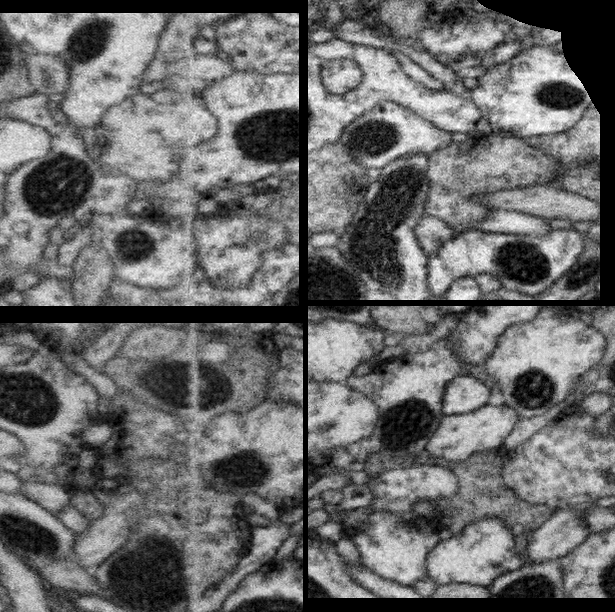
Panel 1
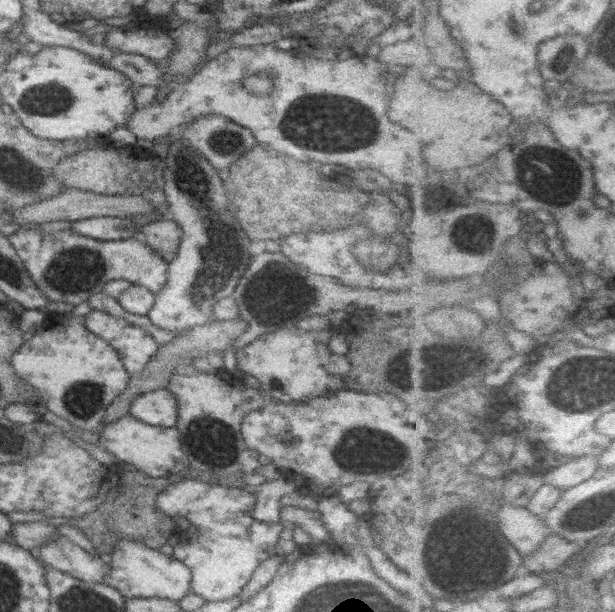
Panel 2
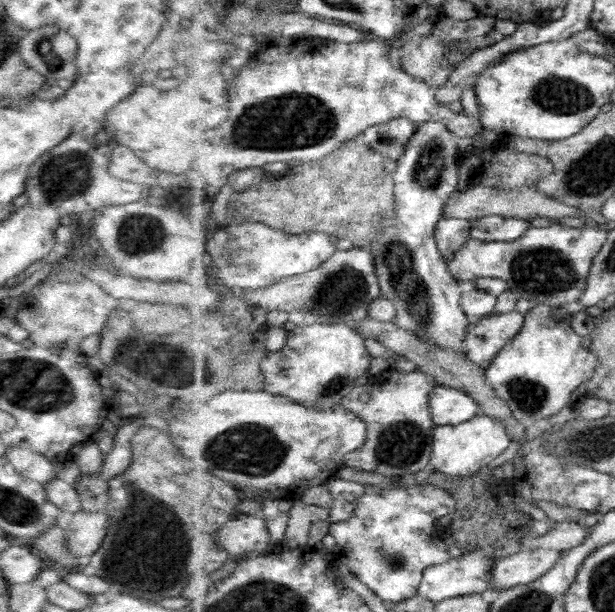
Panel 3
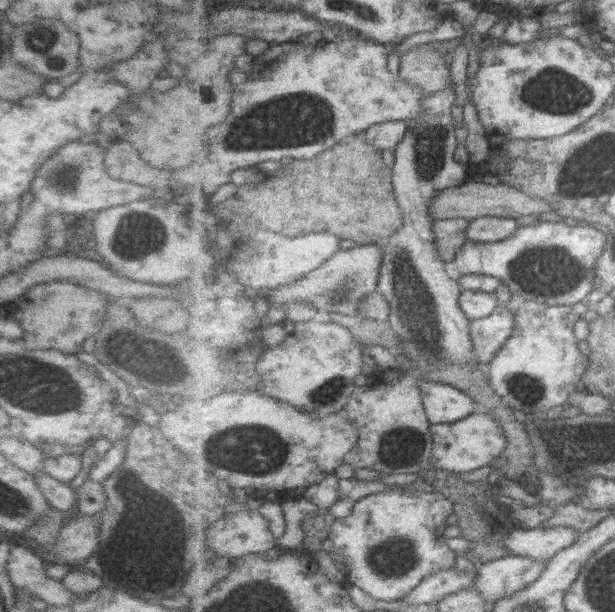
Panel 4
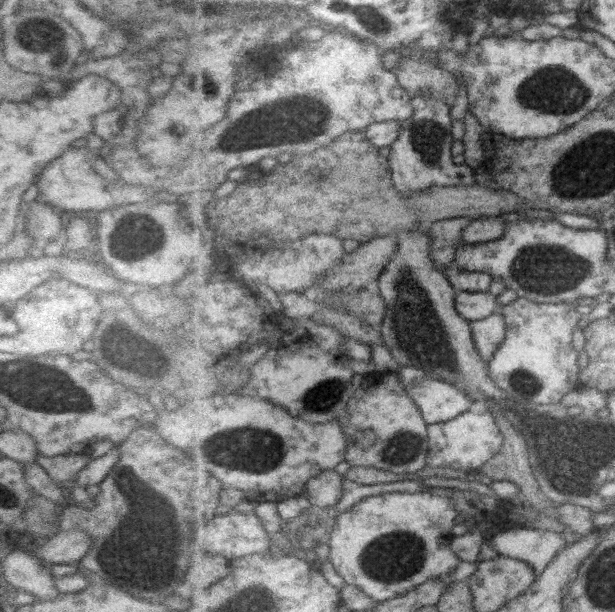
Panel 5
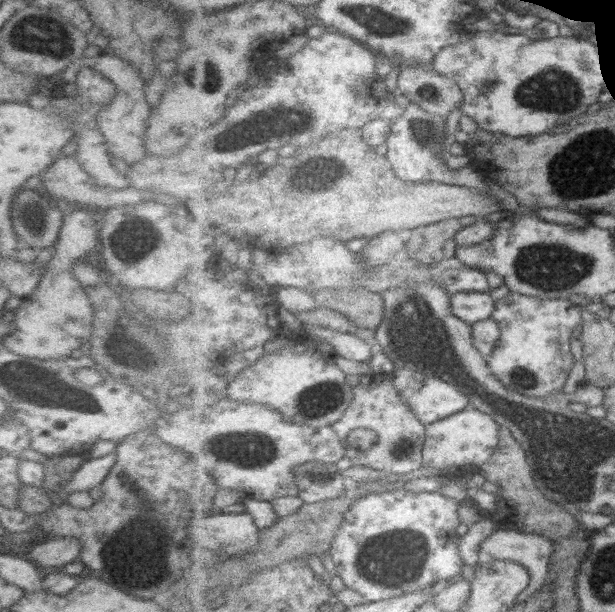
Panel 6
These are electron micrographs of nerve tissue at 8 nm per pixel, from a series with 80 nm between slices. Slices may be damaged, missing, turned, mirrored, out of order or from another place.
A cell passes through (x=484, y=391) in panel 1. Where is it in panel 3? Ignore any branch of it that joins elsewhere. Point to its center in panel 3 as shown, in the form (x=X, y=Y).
(x=449, y=406)

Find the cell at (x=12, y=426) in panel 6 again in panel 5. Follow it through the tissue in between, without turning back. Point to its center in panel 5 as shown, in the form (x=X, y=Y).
(x=15, y=445)

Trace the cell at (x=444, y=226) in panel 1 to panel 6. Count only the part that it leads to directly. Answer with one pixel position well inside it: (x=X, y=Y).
(x=432, y=244)

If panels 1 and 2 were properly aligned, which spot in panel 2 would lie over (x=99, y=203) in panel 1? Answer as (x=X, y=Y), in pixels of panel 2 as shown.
(x=506, y=190)

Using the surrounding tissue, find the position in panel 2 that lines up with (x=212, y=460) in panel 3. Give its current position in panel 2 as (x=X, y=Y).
(x=402, y=460)

